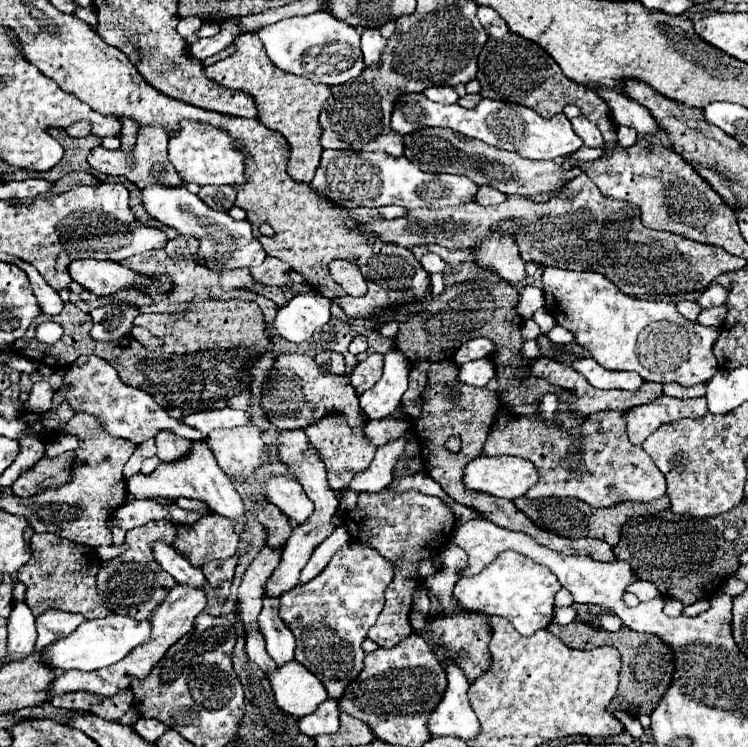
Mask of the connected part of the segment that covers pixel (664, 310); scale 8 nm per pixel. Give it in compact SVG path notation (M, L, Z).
M547 267L543 273L543 293L545 309L555 317L557 325L573 333L575 343L591 353L591 357L609 371L635 371L645 381L653 383L679 383L685 387L707 383L717 373L717 361L711 351L719 329L703 327L699 323L687 321L675 307L675 303L665 301L641 301L637 297L621 293L599 273L577 273L563 271L557 267Z

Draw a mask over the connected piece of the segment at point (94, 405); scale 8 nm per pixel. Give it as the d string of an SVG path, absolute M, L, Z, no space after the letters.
M83 355L81 359L77 359L69 367L61 389L65 389L65 397L61 397L61 393L57 391L53 395L55 405L61 405L61 401L69 401L69 405L73 405L75 413L79 411L79 413L93 415L99 421L101 429L111 433L111 437L121 437L135 445L155 437L159 431L173 431L175 435L189 439L189 441L205 441L207 439L205 433L169 417L165 413L165 409L161 409L153 401L153 397L149 397L149 393L145 393L143 389L123 385L117 371L105 359L99 359L97 355Z

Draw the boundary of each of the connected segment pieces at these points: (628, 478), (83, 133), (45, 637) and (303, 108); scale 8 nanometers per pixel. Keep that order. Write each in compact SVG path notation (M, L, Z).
M547 393L539 399L539 417L527 419L527 417L513 417L513 421L505 429L493 429L487 437L487 443L483 447L485 455L515 455L531 461L539 473L537 485L533 485L525 497L537 499L537 497L577 497L593 507L609 507L621 501L641 501L649 503L661 495L665 495L665 477L657 469L657 465L651 461L651 457L643 451L643 447L631 445L627 439L625 429L625 417L619 411L603 411L591 415L587 421L583 421L577 429L561 429L555 427L555 411L557 411L557 397L553 393Z
M77 121L71 127L67 127L67 133L71 137L87 137L91 133L91 125L89 125L89 121Z
M51 609L51 611L43 613L41 617L37 617L37 643L35 643L35 649L37 651L45 649L57 637L73 633L73 629L77 629L83 621L85 621L85 617L81 617L79 613L57 611L57 609Z
M243 33L241 37L237 37L233 45L235 45L235 53L223 61L217 61L215 65L205 67L205 75L227 89L239 89L255 99L257 119L265 127L281 133L291 147L289 165L287 165L289 177L297 183L309 183L317 171L323 151L319 145L321 129L317 121L319 121L319 111L331 93L329 87L323 83L313 83L305 77L289 75L273 67L255 33Z

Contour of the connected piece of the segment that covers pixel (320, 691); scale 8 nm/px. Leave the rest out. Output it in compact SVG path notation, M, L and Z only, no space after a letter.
M289 661L267 675L277 705L293 717L313 713L327 697L323 683L299 661Z

